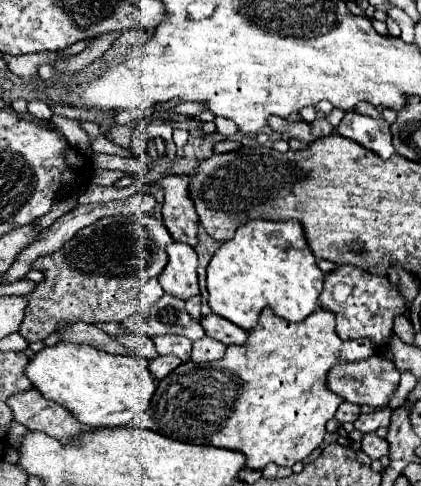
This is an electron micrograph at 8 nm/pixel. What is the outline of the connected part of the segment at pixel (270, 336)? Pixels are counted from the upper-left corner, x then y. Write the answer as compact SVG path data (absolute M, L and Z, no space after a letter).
M264 308L258 324L250 330L248 342L242 346L228 346L226 356L210 364L182 362L172 374L162 378L156 386L152 402L144 414L132 424L148 428L162 436L184 440L190 444L210 444L216 448L240 450L246 454L246 468L260 470L268 462L292 466L316 450L326 434L326 422L334 418L342 396L328 388L328 372L340 362L358 362L376 354L376 344L368 338L342 340L336 332L336 314L318 308L302 322L288 322Z

